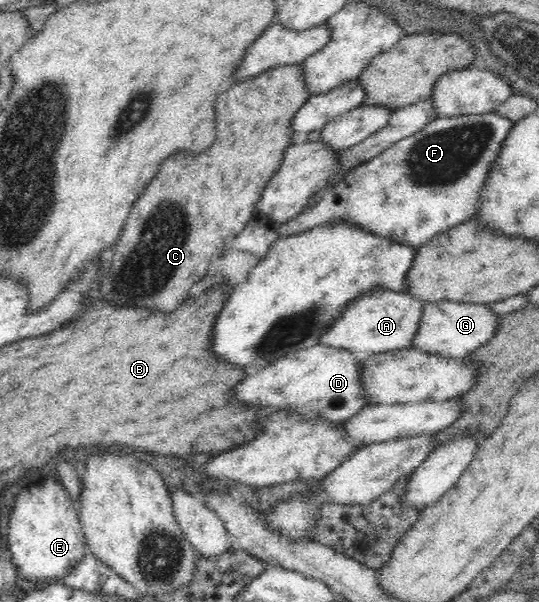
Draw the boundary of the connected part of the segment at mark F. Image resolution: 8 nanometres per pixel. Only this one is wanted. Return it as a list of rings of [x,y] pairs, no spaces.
[[[494,111],[479,115],[437,117],[437,120],[431,120],[421,131],[415,132],[415,135],[399,140],[399,143],[393,144],[379,156],[353,167],[313,206],[275,228],[279,236],[288,237],[323,224],[348,222],[399,244],[421,246],[440,232],[473,218],[477,212],[478,198],[485,190],[490,168],[497,160],[513,124],[515,122]]]

